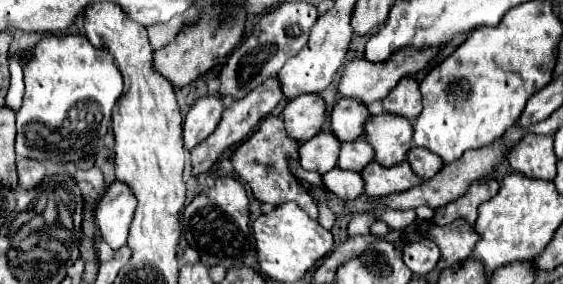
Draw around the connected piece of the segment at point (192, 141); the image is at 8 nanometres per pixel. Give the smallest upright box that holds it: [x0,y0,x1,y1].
[183,95,225,151]

